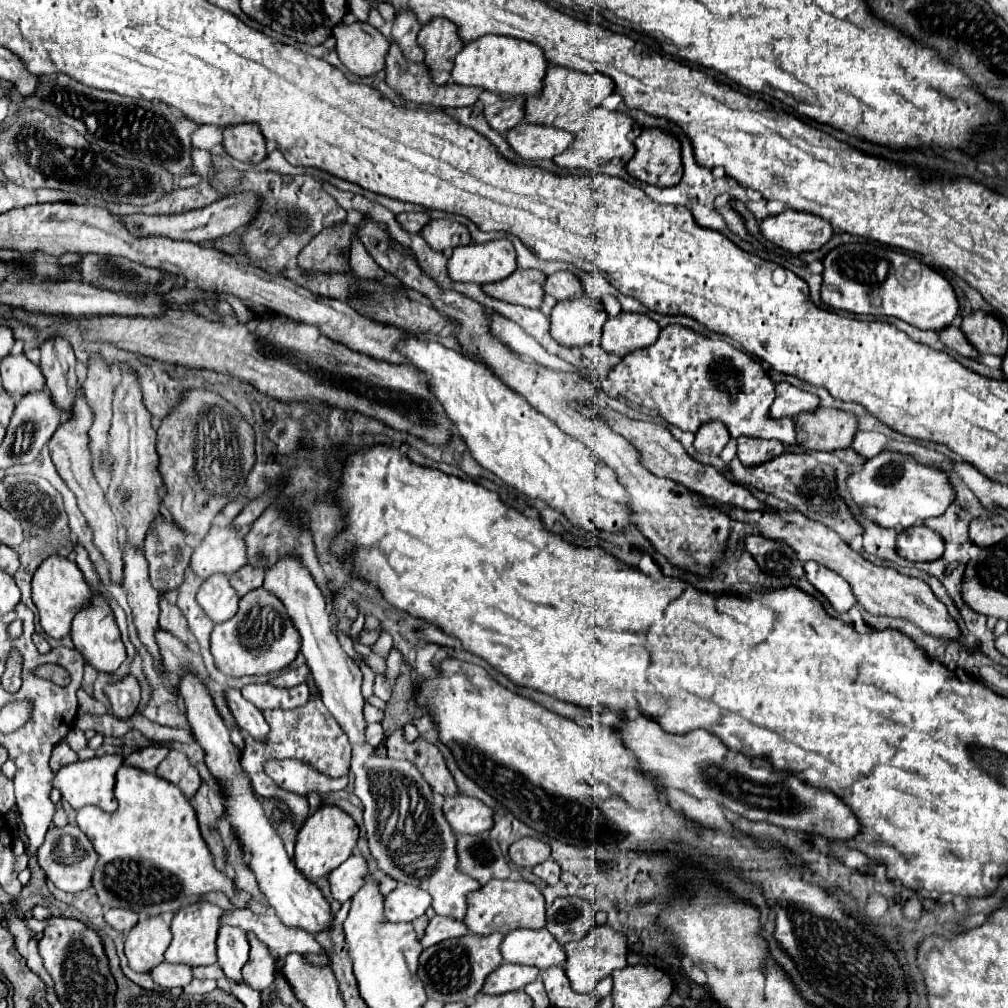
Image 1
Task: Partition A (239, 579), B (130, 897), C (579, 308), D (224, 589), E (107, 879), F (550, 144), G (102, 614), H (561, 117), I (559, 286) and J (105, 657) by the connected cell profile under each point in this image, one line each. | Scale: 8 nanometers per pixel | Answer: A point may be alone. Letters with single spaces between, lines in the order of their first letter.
A
B E
C
D
F
G J
H
I

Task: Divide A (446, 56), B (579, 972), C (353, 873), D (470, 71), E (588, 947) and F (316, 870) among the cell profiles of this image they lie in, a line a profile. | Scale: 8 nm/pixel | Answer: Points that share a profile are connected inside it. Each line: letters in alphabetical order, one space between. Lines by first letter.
A
B E
C
D
F

